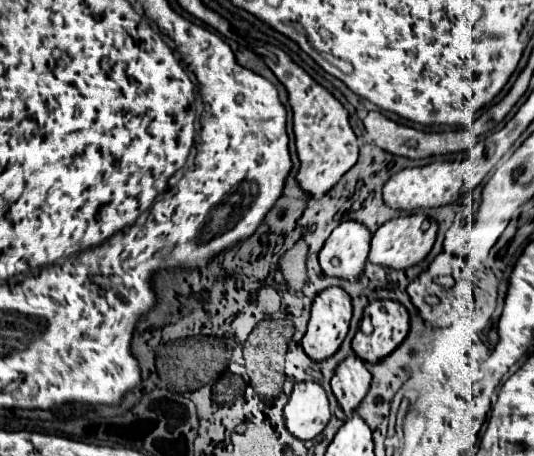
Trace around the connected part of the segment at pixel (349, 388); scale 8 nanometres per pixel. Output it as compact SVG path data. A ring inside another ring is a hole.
M355 355L347 357L337 367L331 379L331 391L337 397L337 403L345 415L353 413L359 407L363 395L369 389L369 383L371 383L371 373L367 371L367 365L361 363L361 359L355 359Z

